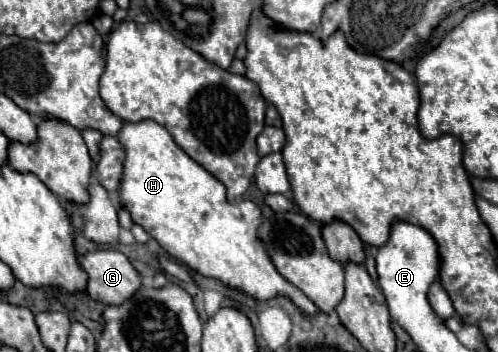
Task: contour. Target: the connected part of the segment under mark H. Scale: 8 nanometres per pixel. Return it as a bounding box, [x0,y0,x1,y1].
[117,121,317,315]

